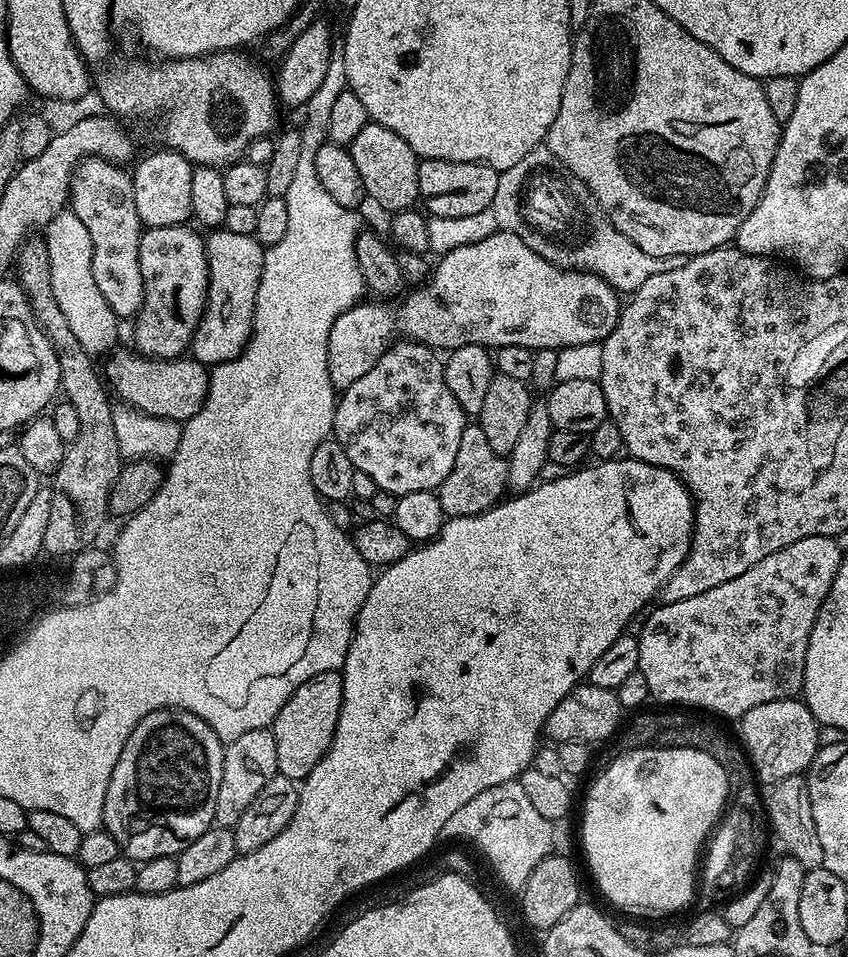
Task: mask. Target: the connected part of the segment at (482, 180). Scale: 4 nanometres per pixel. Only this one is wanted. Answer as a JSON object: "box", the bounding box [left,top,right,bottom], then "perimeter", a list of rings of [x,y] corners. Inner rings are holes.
{"box":[418,160,500,218],"perimeter":[[[420,160],[418,166],[418,190],[423,207],[433,216],[442,218],[467,218],[469,214],[478,214],[482,210],[491,208],[500,196],[498,192],[498,178],[500,173],[496,169],[479,164],[478,162],[450,162],[449,160]]]}

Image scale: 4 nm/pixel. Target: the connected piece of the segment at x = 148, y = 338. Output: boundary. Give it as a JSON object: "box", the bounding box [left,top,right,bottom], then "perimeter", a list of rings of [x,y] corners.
{"box":[132,224,208,360],"perimeter":[[[184,224],[158,226],[144,228],[140,233],[138,262],[142,266],[144,301],[134,317],[136,329],[132,332],[132,340],[136,343],[134,348],[139,355],[174,360],[183,357],[192,347],[192,335],[204,313],[204,303],[208,300],[208,259],[204,249],[205,237],[195,227],[188,227]]]}

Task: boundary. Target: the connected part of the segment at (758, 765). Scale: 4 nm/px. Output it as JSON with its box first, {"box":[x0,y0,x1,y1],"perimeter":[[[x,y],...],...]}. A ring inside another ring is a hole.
{"box":[738,698,822,786],"perimeter":[[[800,698],[762,702],[762,706],[754,706],[754,710],[746,710],[746,714],[740,716],[738,727],[738,740],[747,755],[751,771],[760,775],[764,786],[807,773],[812,759],[822,747],[821,725],[816,723],[814,714]]]}

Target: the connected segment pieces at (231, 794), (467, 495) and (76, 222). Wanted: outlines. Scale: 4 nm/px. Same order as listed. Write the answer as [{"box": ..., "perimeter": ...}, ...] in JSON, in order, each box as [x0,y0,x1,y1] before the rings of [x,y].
[{"box":[214,727,278,829],"perimeter":[[[271,727],[249,730],[238,738],[227,741],[222,762],[222,782],[218,786],[218,798],[214,802],[216,824],[221,828],[233,829],[238,818],[246,814],[246,806],[258,798],[262,786],[270,782],[270,778],[278,775],[276,763],[278,762],[278,749],[274,746],[274,734]]]},{"box":[438,423,508,517],"perimeter":[[[465,423],[458,454],[454,457],[454,467],[450,469],[450,474],[446,474],[438,489],[445,517],[480,516],[501,503],[502,497],[508,491],[507,459],[498,455],[490,446],[479,423]]]},{"box":[46,210,118,354],"perimeter":[[[71,210],[59,212],[52,219],[46,241],[49,250],[53,296],[57,299],[58,306],[65,312],[70,329],[89,353],[97,354],[97,352],[104,351],[107,353],[113,347],[111,344],[116,340],[118,317],[114,314],[114,310],[110,310],[106,298],[102,298],[98,286],[94,286],[92,243],[86,226],[82,226],[78,214],[74,214]]]}]

